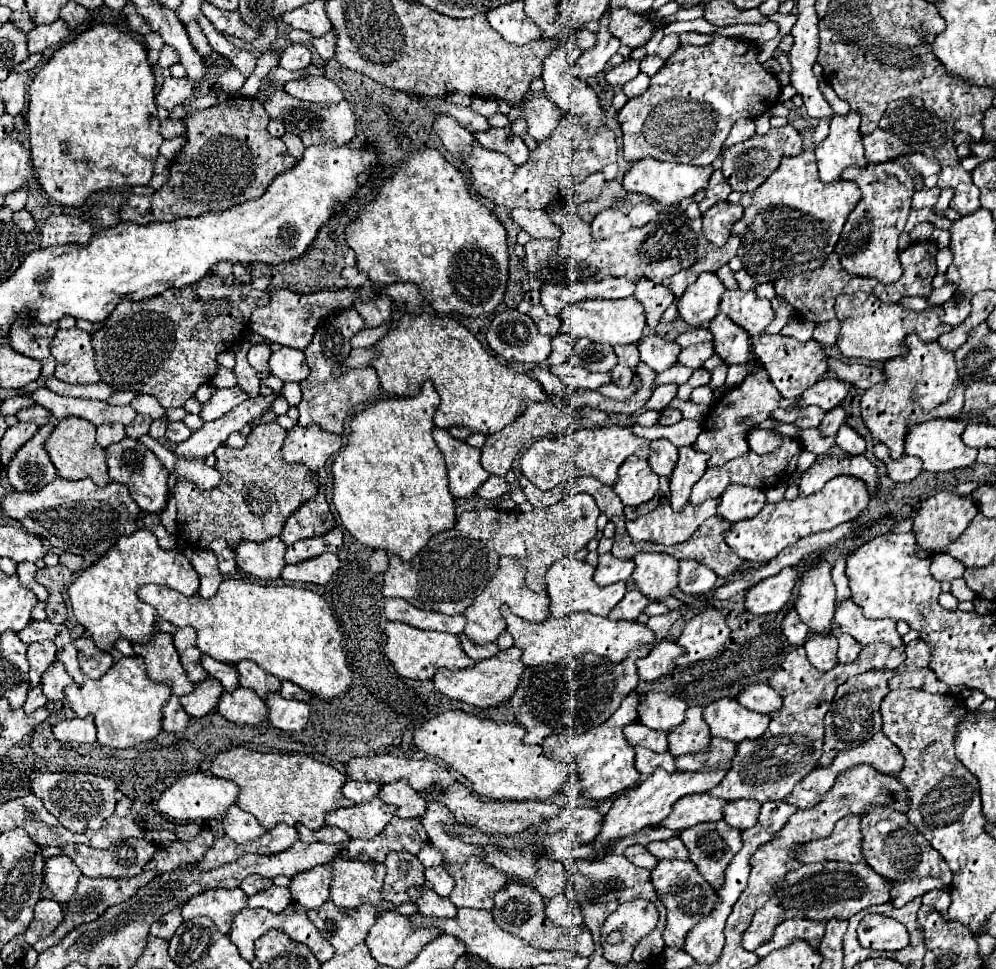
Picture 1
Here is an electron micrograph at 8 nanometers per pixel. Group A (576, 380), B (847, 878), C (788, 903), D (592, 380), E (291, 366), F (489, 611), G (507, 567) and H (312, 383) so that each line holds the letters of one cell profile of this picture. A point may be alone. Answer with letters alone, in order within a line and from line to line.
A D
B C
E
F G
H

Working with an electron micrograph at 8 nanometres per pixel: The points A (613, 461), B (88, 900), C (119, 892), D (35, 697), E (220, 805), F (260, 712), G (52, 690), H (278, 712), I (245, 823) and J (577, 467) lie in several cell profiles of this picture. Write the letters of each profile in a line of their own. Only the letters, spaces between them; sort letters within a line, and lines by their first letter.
A J
B C
D
E
F
G
H
I

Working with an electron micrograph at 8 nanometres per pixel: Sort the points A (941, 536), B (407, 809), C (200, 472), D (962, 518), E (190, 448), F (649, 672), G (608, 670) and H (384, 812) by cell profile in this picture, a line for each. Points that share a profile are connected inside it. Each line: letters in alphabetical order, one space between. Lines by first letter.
A D
B
C
E
F
G
H

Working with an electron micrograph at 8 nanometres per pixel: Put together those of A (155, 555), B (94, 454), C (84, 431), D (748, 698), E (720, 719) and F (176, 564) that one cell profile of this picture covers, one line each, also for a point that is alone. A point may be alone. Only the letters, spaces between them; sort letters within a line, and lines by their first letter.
A F
B C
D
E

